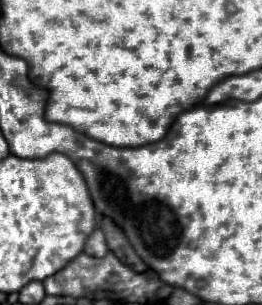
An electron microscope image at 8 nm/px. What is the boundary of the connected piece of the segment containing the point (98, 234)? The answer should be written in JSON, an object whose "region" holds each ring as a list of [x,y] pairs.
{"region":[[[95,229],[95,231],[89,235],[83,253],[91,255],[91,257],[105,257],[107,251],[109,251],[109,249],[107,249],[107,243],[105,243],[105,235],[103,235],[103,231],[101,231],[101,229]]]}

